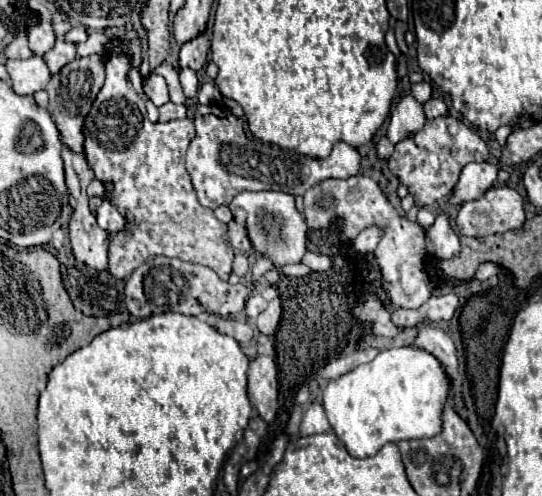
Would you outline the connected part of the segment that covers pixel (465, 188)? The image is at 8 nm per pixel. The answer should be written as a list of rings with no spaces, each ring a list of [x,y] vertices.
[[[485,161],[485,163],[469,163],[465,171],[461,171],[461,179],[453,191],[451,203],[465,203],[479,199],[497,179],[499,165],[497,161]]]

